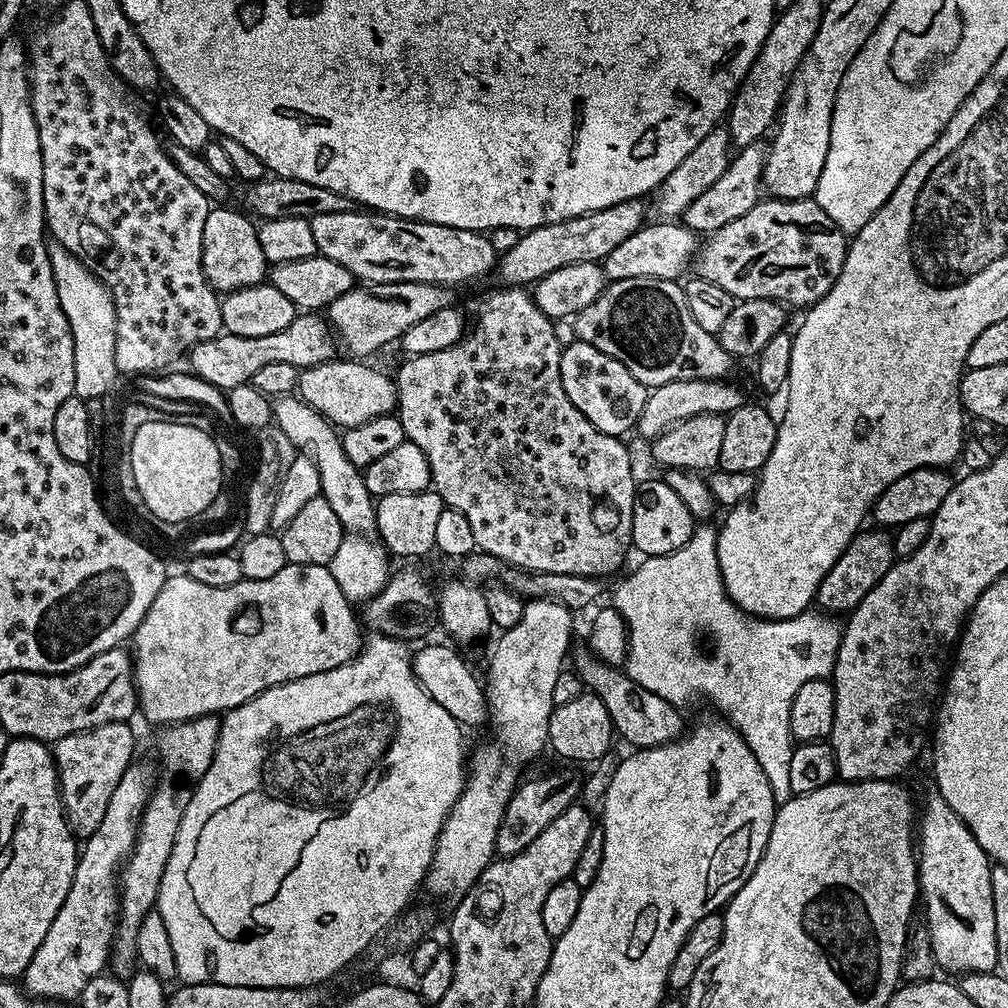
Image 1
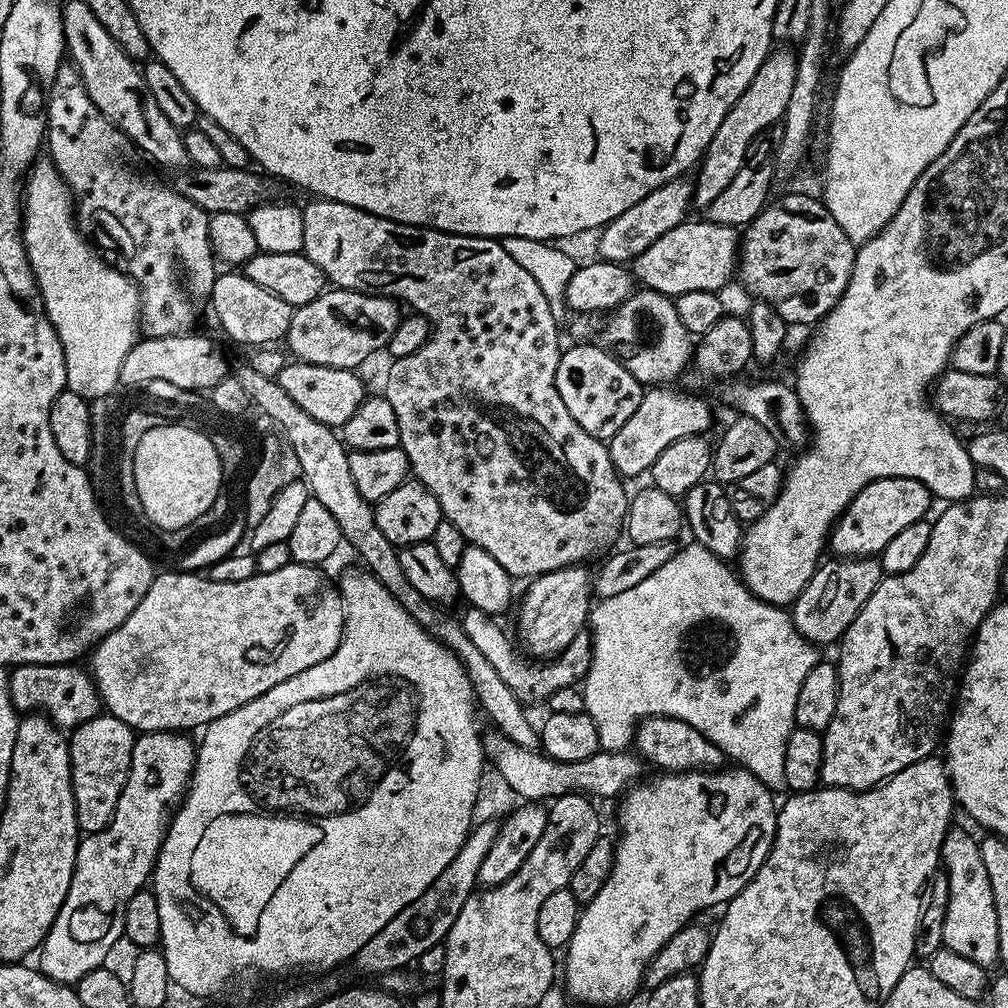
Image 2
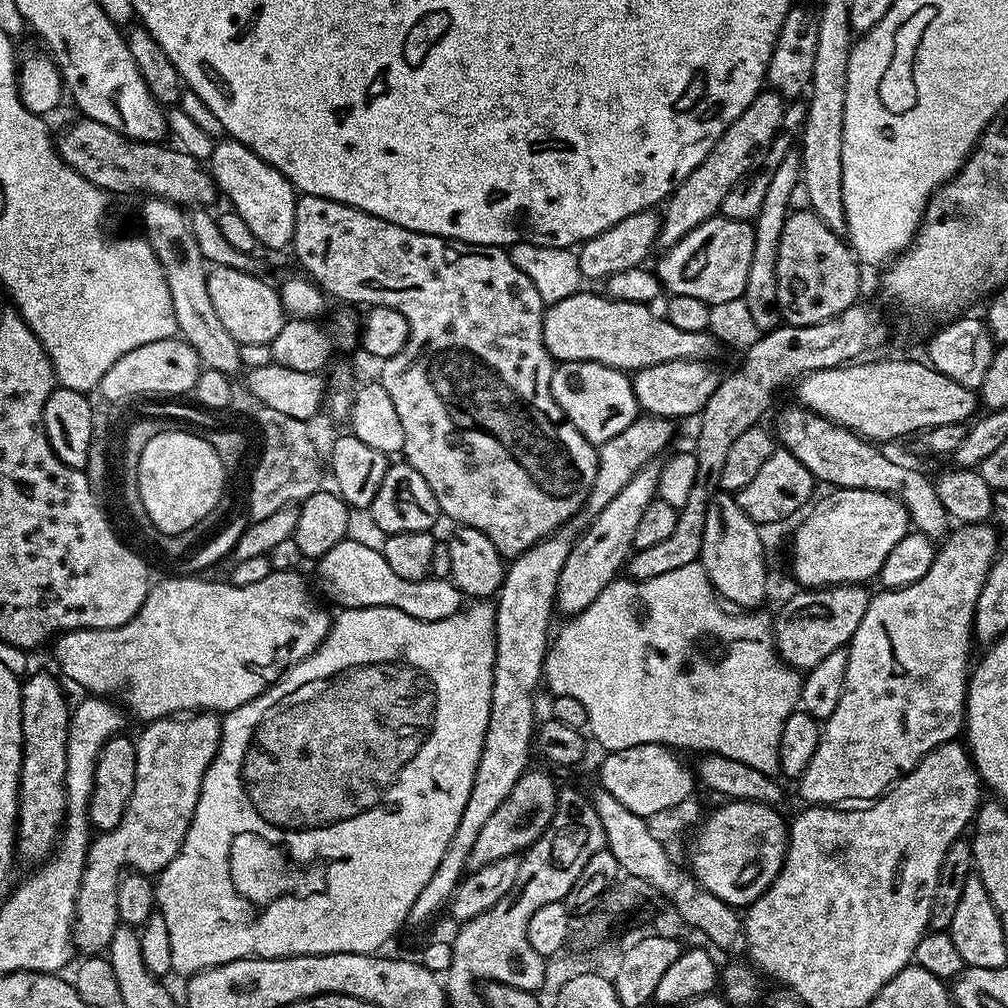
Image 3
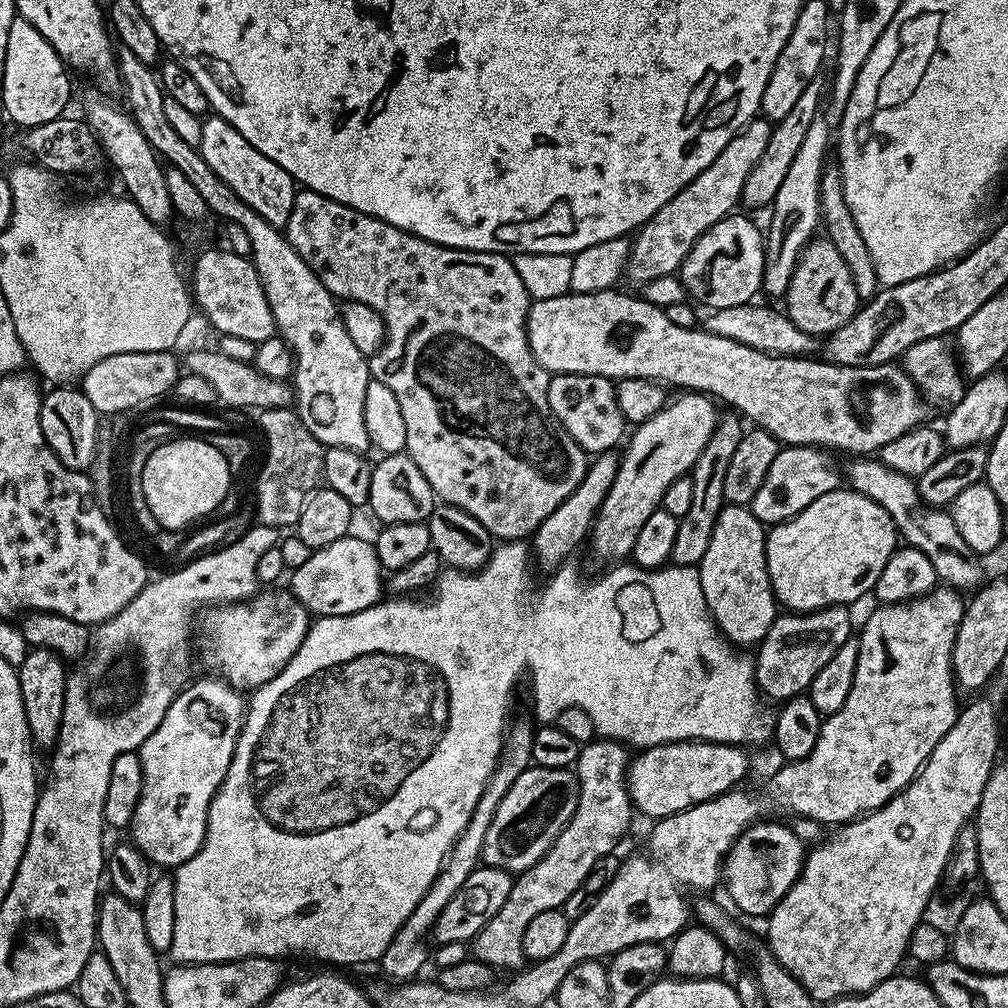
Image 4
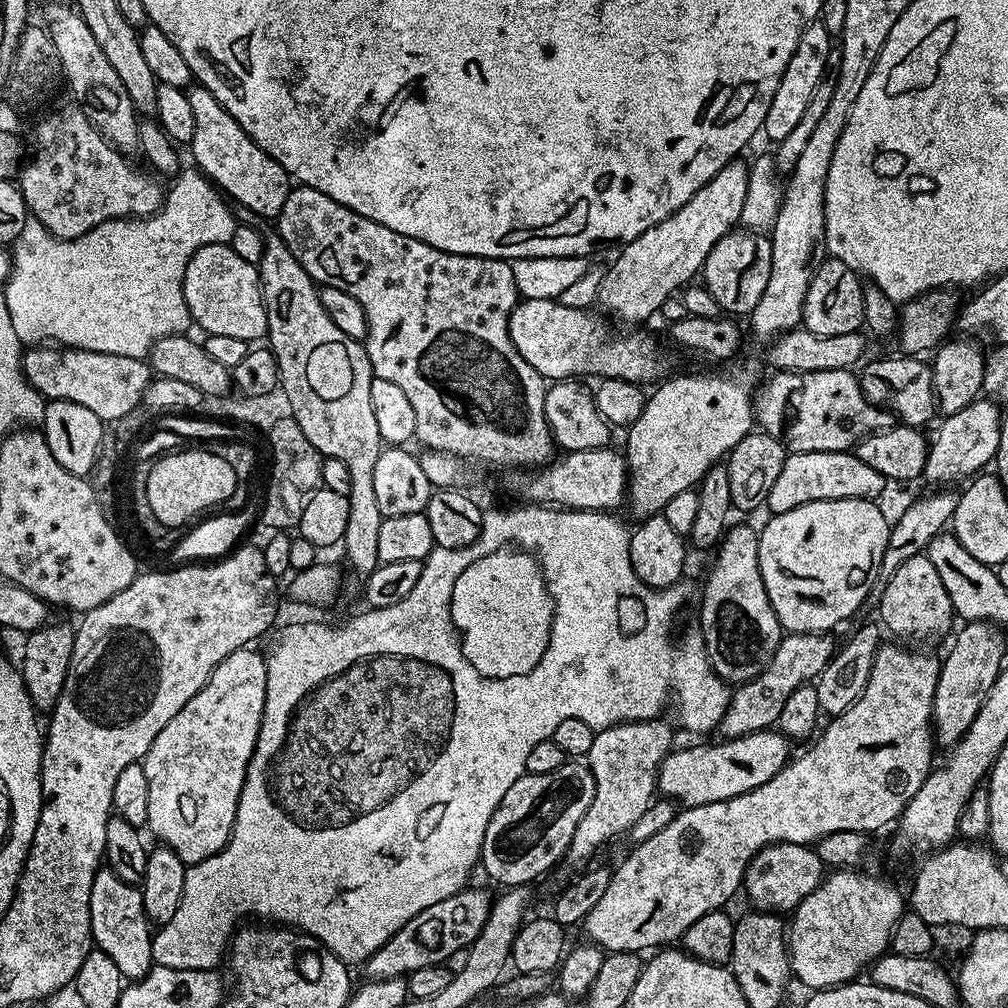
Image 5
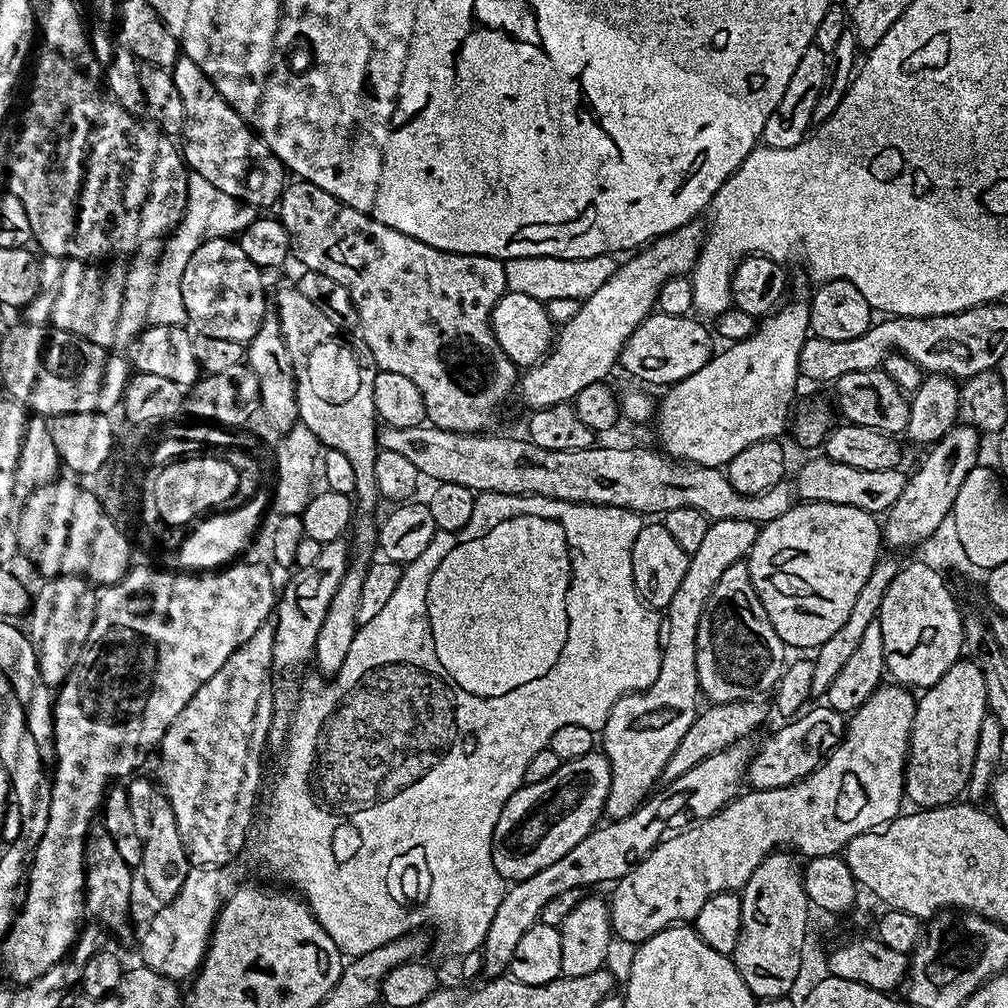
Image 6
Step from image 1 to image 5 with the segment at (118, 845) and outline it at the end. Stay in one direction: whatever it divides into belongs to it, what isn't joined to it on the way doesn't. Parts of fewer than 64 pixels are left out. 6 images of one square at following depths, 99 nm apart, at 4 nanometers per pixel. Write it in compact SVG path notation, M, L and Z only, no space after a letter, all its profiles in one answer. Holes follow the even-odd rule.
M240 648L228 655L214 669L202 690L198 690L198 694L194 694L194 698L190 698L190 702L186 702L186 706L182 706L182 710L178 710L178 714L174 714L174 718L162 726L162 734L154 738L143 758L146 782L150 782L147 831L152 831L160 839L157 841L161 845L174 850L174 854L178 854L186 866L218 854L230 838L248 763L258 742L266 702L267 677L267 661L254 648Z

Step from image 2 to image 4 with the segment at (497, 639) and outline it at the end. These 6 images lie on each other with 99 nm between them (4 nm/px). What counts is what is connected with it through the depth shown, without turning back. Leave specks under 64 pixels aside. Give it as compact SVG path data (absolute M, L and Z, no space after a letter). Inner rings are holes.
M356 535L343 536L339 540L332 542L330 546L315 549L310 558L306 560L305 565L291 571L292 580L288 585L289 589L292 595L302 602L304 608L311 615L317 617L342 617L346 614L360 613L362 610L372 608L373 605L381 601L384 582L383 579L382 582L380 580L382 569L378 562L376 547L369 539L366 541Z

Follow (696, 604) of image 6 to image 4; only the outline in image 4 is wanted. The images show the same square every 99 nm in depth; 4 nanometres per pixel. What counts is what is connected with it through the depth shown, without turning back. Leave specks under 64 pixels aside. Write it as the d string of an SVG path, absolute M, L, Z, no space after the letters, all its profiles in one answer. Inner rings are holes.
M593 738L581 747L574 765L576 779L580 781L578 806L574 810L570 822L562 830L562 834L558 834L558 838L550 846L548 853L530 870L519 873L513 879L510 898L506 898L506 902L502 902L502 910L498 910L498 914L494 914L494 918L490 918L490 922L486 922L486 926L482 926L476 939L471 941L470 952L475 959L489 964L494 970L500 970L500 968L519 970L525 967L526 957L522 950L522 937L526 934L526 925L538 914L542 914L542 910L563 909L566 898L570 898L570 894L574 894L574 890L578 890L578 886L582 886L582 878L586 878L586 874L590 874L590 870L594 870L594 862L598 862L598 858L603 856L611 856L617 851L615 848L619 846L620 839L627 834L628 827L632 824L632 816L634 817L632 799L628 793L629 763L629 749L618 740Z

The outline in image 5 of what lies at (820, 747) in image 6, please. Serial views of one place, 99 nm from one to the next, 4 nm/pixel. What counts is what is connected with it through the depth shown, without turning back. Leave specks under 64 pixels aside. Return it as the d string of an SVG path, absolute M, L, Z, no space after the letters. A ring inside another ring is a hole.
M778 730L755 732L733 740L720 738L717 741L717 744L696 744L693 748L677 747L669 752L667 758L660 764L659 770L656 771L656 787L659 795L673 802L681 800L681 805L690 808L710 802L722 802L738 794L746 794L762 786L762 782L770 782L770 778L774 778L774 774L778 774L778 770L782 770L790 759L790 751L788 752L790 741Z

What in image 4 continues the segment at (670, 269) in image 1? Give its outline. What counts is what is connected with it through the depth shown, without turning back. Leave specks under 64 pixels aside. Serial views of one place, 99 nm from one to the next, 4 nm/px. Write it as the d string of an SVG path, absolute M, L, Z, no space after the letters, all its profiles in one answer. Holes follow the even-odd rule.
M730 215L710 226L710 230L706 230L706 234L694 242L680 267L678 277L687 295L697 305L705 304L705 309L751 304L757 299L764 283L765 233L761 225L759 228L750 217L740 215Z

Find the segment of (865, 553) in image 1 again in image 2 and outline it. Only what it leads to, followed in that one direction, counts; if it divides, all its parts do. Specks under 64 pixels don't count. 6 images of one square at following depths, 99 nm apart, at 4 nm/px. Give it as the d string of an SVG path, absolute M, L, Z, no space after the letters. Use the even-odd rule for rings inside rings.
M832 558L829 564L828 561L821 563L810 578L810 582L806 582L802 594L798 594L796 601L790 605L790 615L798 634L810 644L835 645L850 626L850 622L854 622L854 618L858 618L858 610L862 610L862 606L866 606L870 594L874 594L874 590L880 585L880 581L884 579L885 575L879 559L876 558Z

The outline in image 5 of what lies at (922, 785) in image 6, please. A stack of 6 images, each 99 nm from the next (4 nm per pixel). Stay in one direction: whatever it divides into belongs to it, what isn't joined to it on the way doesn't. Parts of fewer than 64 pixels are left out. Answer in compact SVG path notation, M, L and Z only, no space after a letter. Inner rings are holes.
M969 620L963 627L964 629L960 633L957 631L951 637L951 640L953 639L952 645L949 646L948 653L942 656L938 686L934 690L934 702L932 703L934 740L939 747L941 744L941 749L944 750L958 743L962 738L962 734L966 734L966 730L970 730L970 722L974 722L974 714L978 714L978 710L982 710L982 702L986 698L986 694L990 694L990 686L994 686L1000 669L1006 664L1006 659L1004 659L1004 640L1006 640L1006 636L995 624L990 624L987 620Z

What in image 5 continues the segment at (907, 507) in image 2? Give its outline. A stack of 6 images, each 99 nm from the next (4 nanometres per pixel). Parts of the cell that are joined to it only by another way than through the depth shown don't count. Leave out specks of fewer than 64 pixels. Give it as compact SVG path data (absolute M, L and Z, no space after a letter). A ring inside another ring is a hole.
M811 500L802 506L794 506L794 510L777 512L767 517L768 525L759 529L758 535L758 566L762 570L762 582L766 586L766 594L770 598L770 606L774 606L774 614L778 618L781 629L785 633L790 632L822 632L831 633L835 624L848 620L864 604L864 599L872 592L872 583L876 581L876 575L882 562L882 554L886 554L886 542L890 520L884 517L882 509L872 500Z

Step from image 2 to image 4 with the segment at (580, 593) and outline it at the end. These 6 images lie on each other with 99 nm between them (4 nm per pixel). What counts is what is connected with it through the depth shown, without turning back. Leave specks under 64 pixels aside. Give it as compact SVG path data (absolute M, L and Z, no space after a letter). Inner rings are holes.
M685 391L677 396L680 396L677 400L669 399L654 418L635 425L633 432L636 433L627 437L628 449L620 456L614 486L610 486L600 511L590 525L592 552L600 560L620 562L631 557L634 542L646 518L662 507L666 490L670 490L678 478L691 473L698 462L698 454L706 450L706 442L710 442L710 434L714 434L717 405L699 392Z

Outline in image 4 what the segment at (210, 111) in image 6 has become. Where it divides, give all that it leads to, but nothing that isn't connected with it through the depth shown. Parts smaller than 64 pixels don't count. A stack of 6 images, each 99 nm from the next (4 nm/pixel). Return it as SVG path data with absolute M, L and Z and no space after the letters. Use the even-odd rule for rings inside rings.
M215 114L204 120L199 149L206 166L210 166L210 170L214 170L214 174L218 174L218 178L226 182L226 186L246 202L246 206L254 206L270 226L283 229L287 225L298 185L286 170L282 170L282 166L278 166L278 162L270 162L266 154L254 150L254 146L250 146L250 142L246 142L230 122Z

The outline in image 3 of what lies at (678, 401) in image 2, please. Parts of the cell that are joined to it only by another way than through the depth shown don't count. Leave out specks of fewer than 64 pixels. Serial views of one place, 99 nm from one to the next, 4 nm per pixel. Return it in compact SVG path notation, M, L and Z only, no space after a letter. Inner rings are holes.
M640 414L634 422L630 422L630 426L626 426L626 430L622 430L622 434L614 434L610 442L599 445L596 454L598 470L592 493L584 503L583 514L573 516L557 532L551 532L545 540L539 540L507 565L504 581L494 600L496 661L492 671L492 705L482 754L474 774L474 786L470 790L470 798L466 798L466 810L462 810L462 818L458 818L458 830L454 830L454 838L450 838L450 846L446 846L442 862L438 862L438 870L430 874L430 882L422 886L422 894L418 894L418 898L414 898L414 906L410 906L408 920L411 923L424 924L434 919L443 908L445 911L449 907L457 886L468 872L470 850L482 826L486 826L490 814L506 802L510 790L514 790L521 776L529 771L528 755L534 752L534 733L538 727L536 687L539 684L541 687L544 675L544 660L550 647L548 627L552 624L552 612L556 608L556 591L558 578L562 578L562 566L566 566L566 558L570 558L570 550L576 545L576 539L588 527L589 518L602 514L606 505L621 492L622 486L626 486L638 470L657 459L655 456L672 440L672 428L674 424L671 420Z

